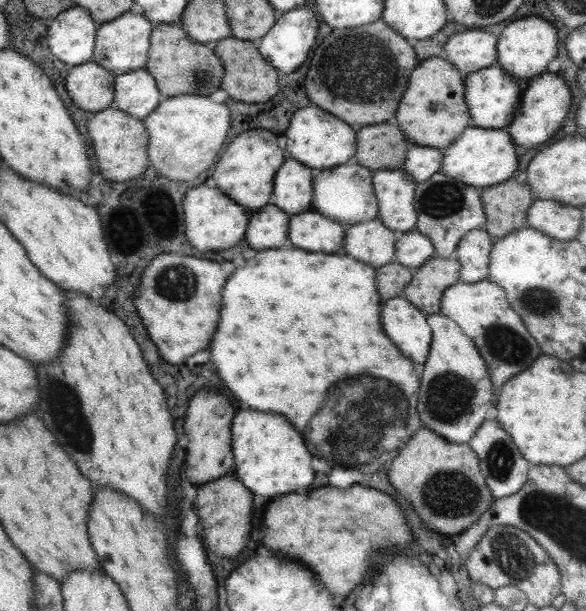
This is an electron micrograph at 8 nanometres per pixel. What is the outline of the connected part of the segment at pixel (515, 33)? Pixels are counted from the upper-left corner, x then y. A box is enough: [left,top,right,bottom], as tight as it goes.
[495,16,556,81]

